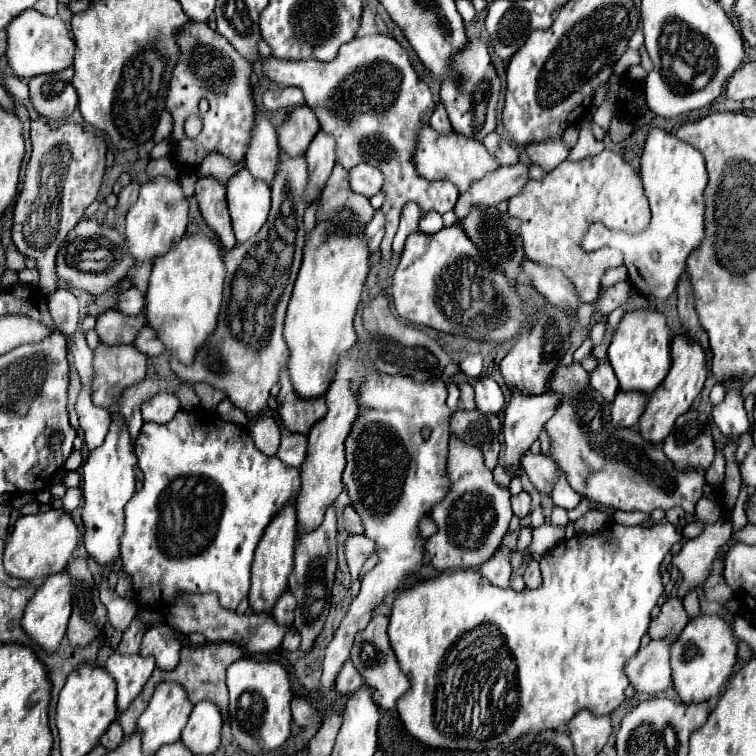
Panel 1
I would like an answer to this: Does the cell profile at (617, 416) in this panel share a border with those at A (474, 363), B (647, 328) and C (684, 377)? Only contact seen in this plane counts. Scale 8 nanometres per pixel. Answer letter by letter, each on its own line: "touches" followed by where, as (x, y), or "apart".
A: apart
B: touches (634, 391)
C: touches (642, 412)

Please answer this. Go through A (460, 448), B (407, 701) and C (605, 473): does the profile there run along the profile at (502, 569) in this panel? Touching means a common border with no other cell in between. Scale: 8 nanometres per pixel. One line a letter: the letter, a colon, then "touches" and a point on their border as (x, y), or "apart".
A: touches (489, 557)
B: touches (490, 581)
C: apart

